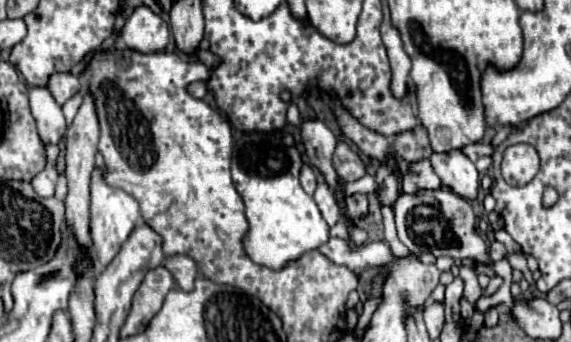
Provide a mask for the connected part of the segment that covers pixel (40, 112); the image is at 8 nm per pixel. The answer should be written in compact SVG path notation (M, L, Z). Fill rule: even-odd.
M28 88L28 100L32 116L38 124L38 134L44 142L58 144L66 134L66 122L62 108L56 104L48 88Z

